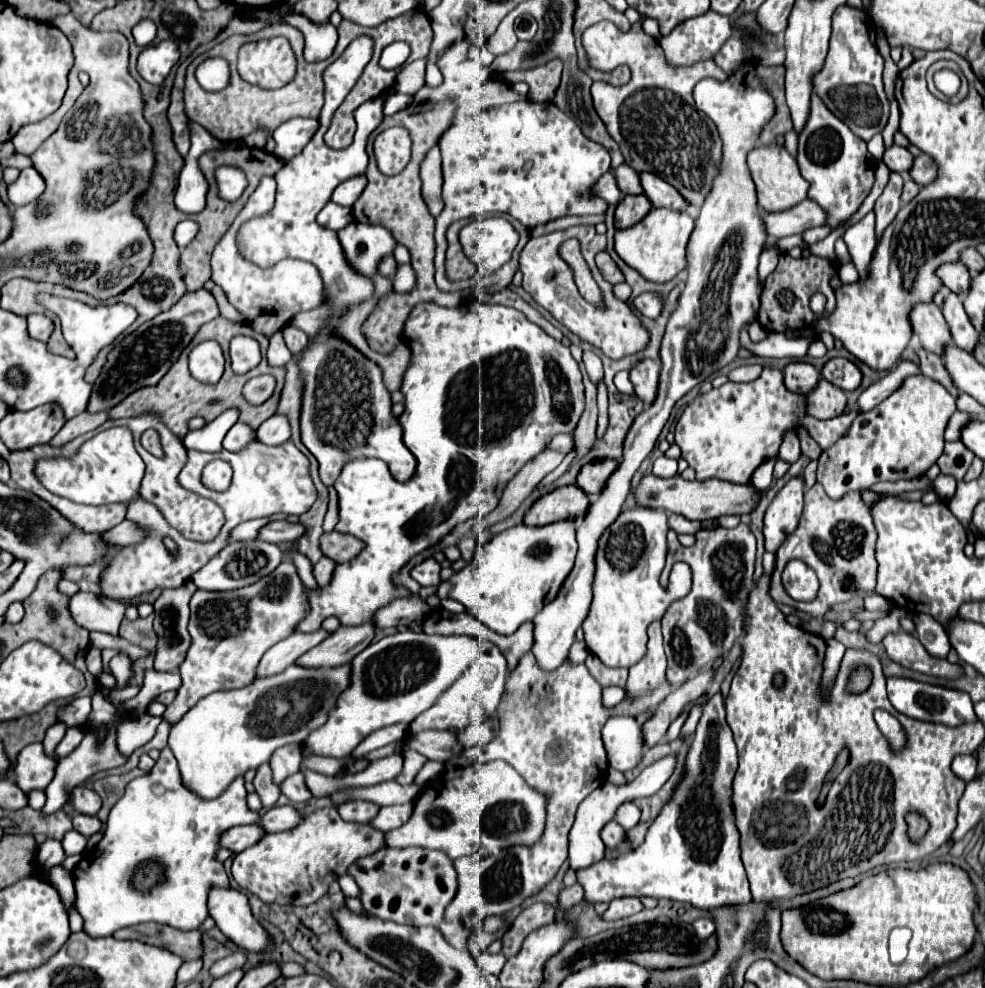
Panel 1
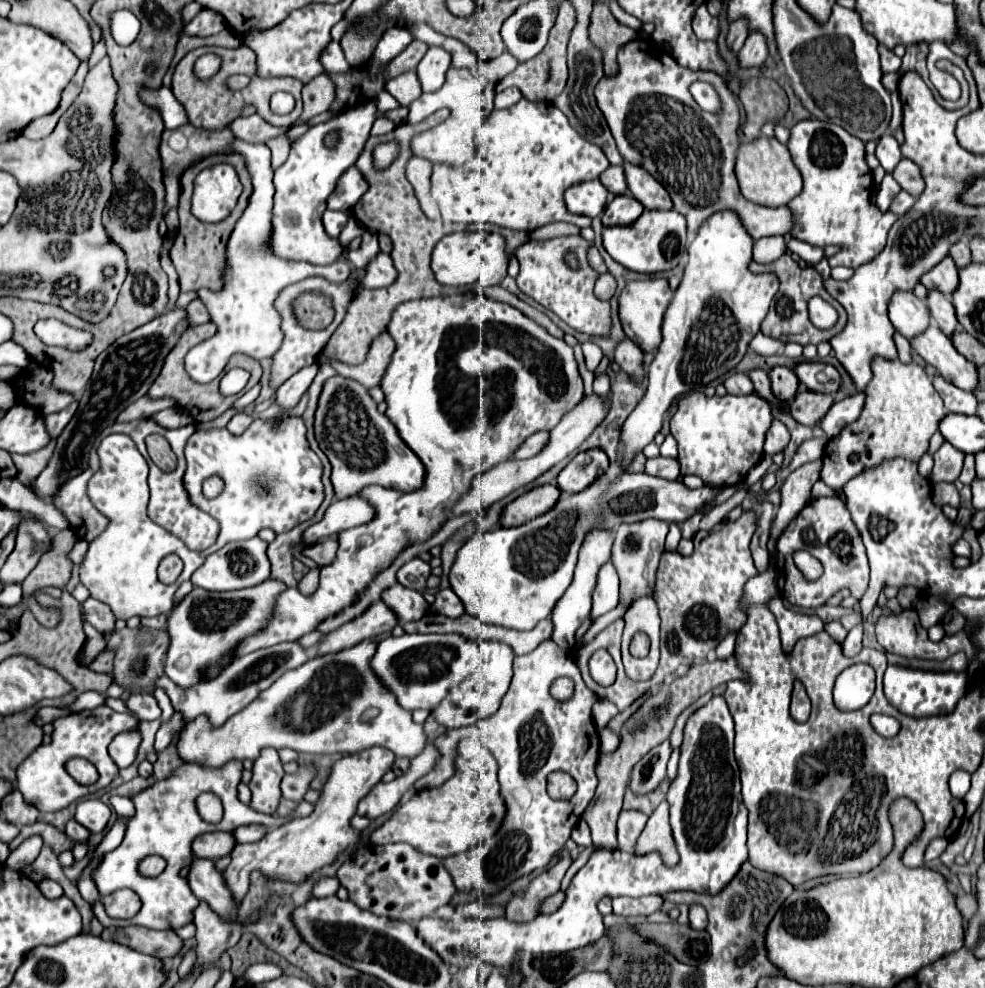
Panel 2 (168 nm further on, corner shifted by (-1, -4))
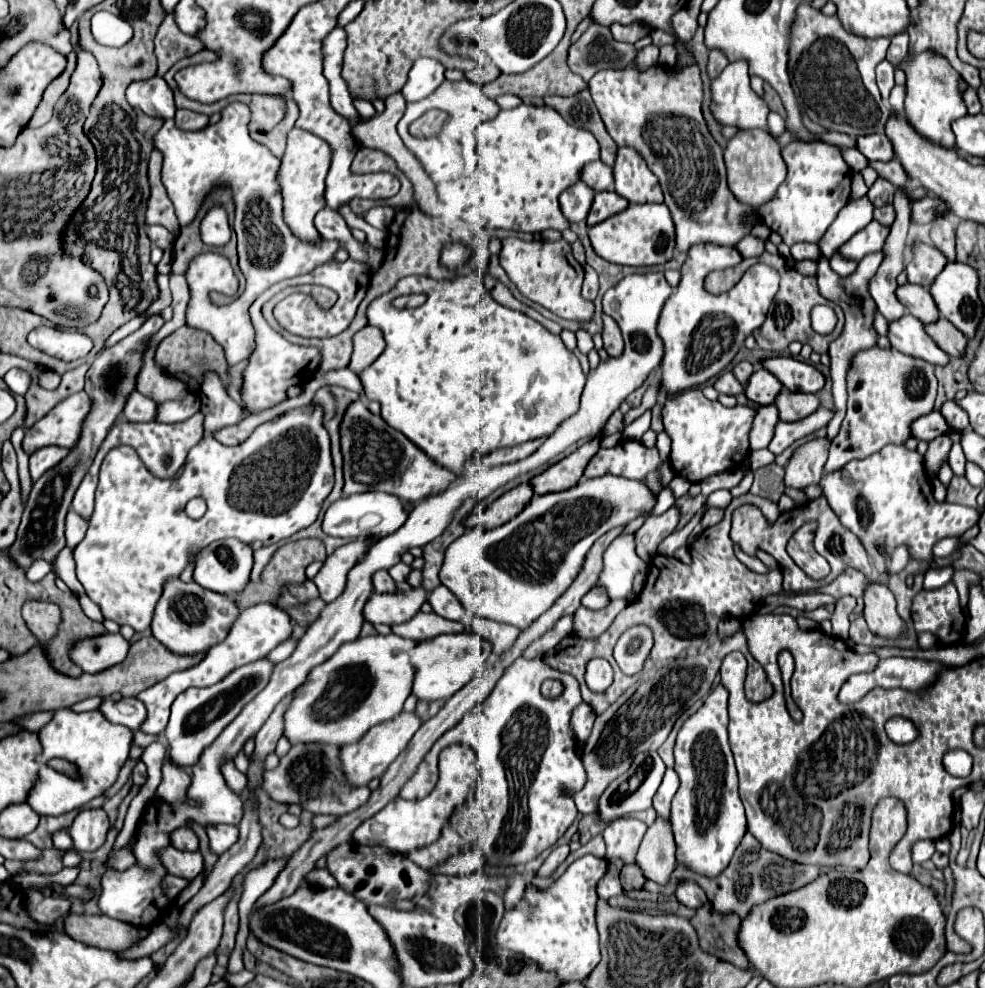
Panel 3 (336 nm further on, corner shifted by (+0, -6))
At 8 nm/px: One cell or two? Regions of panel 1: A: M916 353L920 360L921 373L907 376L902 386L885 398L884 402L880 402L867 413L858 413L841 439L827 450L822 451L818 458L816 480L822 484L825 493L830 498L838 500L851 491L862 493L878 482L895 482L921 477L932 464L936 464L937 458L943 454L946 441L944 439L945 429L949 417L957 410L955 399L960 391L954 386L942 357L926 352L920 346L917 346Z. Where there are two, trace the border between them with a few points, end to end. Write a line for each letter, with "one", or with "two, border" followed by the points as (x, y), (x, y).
A: two, border (921, 372), (935, 379), (955, 398)

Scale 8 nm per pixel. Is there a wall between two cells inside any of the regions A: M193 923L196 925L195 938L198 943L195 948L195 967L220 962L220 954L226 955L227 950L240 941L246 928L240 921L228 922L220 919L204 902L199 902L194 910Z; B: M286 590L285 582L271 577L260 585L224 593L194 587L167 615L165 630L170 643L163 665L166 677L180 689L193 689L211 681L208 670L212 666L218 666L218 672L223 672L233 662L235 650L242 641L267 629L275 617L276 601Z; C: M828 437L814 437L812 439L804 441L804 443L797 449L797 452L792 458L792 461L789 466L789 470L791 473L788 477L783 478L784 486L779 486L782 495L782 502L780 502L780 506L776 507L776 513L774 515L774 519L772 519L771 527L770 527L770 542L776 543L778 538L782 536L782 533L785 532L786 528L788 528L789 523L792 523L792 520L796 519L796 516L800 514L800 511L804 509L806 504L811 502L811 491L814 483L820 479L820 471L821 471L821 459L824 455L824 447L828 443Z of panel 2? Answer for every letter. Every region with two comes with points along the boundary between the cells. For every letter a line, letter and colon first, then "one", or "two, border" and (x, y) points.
A: one
B: one
C: two, border (820, 460), (815, 459), (804, 463), (791, 471)

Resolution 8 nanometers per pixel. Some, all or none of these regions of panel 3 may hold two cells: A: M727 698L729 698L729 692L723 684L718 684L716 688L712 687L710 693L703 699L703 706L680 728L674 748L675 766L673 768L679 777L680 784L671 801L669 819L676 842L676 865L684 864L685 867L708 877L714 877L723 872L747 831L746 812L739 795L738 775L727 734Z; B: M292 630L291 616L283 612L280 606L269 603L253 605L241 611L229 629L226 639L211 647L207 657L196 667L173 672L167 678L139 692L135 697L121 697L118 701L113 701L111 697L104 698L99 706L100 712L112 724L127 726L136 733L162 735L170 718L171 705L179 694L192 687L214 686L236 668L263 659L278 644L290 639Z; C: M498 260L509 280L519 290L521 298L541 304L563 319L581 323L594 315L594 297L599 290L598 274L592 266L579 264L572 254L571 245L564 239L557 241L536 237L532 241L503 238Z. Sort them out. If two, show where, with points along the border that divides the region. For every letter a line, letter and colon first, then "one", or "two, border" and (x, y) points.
A: one
B: two, border (134, 697), (144, 705), (146, 710), (146, 716), (138, 728), (139, 731)
C: two, border (582, 265), (583, 278), (580, 294), (591, 301)

